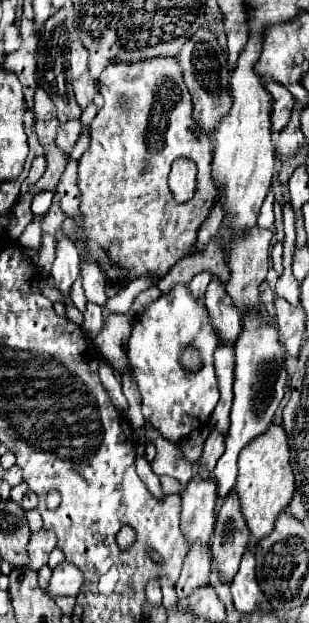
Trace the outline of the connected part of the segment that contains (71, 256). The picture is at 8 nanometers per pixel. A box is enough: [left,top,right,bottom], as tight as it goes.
[50,235,80,301]

